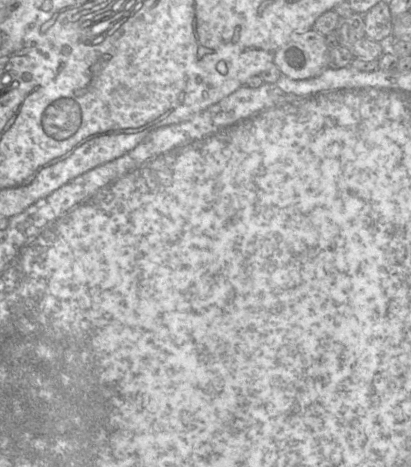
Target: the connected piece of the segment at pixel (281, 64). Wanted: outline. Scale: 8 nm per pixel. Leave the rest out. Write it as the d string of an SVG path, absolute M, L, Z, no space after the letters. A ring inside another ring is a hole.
M310 29L290 36L273 59L282 77L302 80L314 77L328 67L325 36Z

